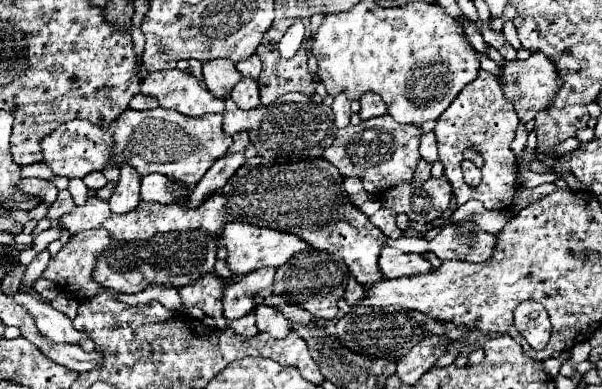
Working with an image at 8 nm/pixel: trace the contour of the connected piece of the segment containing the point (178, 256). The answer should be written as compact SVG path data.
M203 230L155 234L153 238L143 242L111 242L111 246L97 256L91 276L103 288L125 294L141 292L153 284L167 284L173 288L181 288L195 282L203 274L213 272L217 248L219 248L219 236Z

